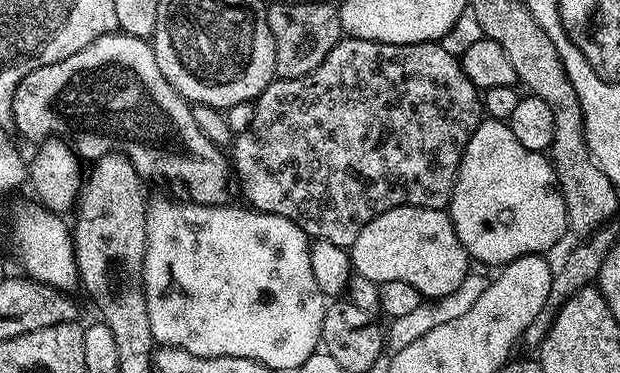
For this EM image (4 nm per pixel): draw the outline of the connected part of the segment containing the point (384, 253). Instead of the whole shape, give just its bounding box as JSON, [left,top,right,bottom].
[349,207,469,301]

